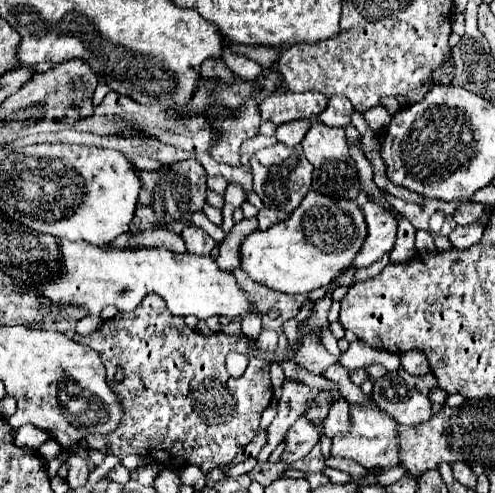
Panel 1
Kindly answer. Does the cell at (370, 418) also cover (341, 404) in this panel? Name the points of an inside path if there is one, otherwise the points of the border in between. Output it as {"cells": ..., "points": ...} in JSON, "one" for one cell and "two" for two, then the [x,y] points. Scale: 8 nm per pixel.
{"cells":"two","points":[[332,439],[334,437],[337,437],[338,435],[349,433],[350,429],[353,429],[352,418],[350,415],[351,404]]}

